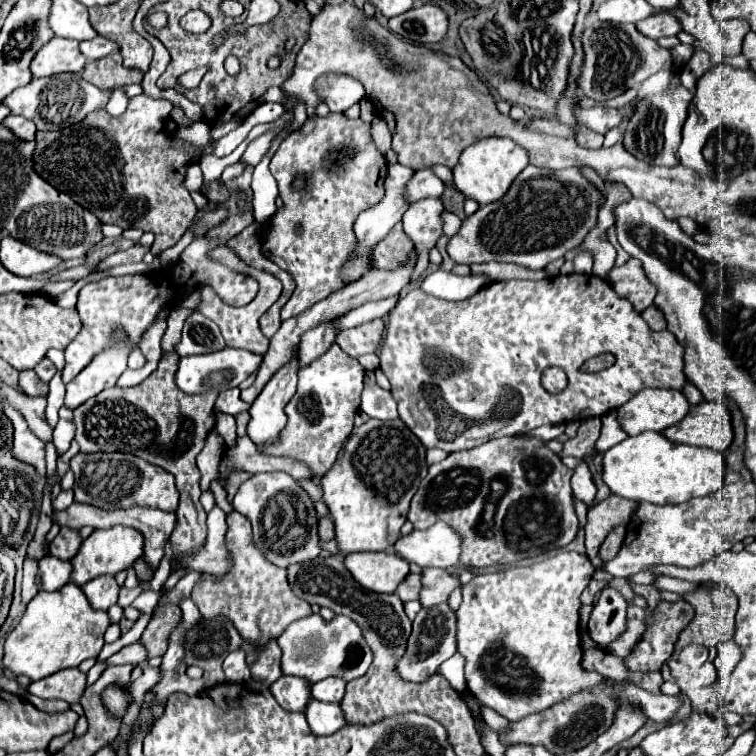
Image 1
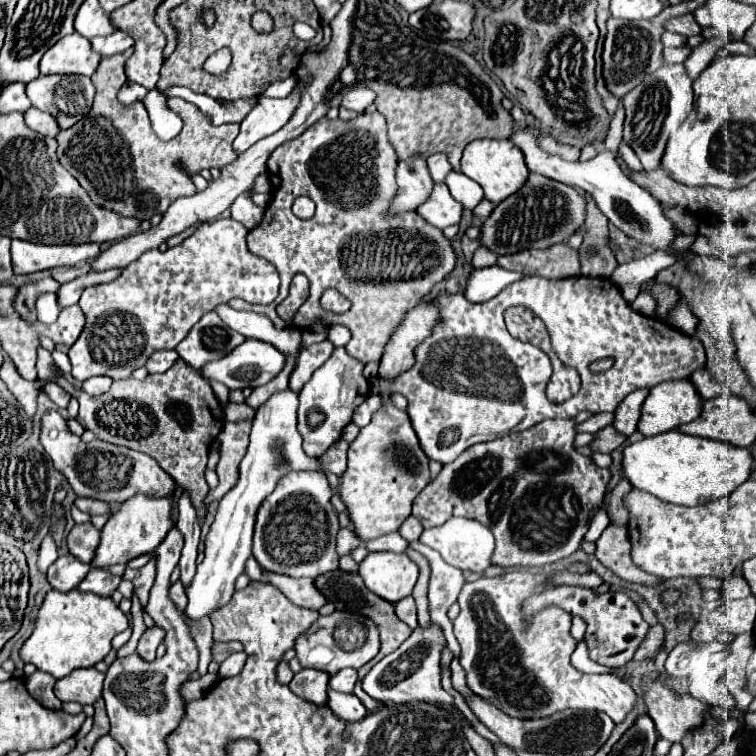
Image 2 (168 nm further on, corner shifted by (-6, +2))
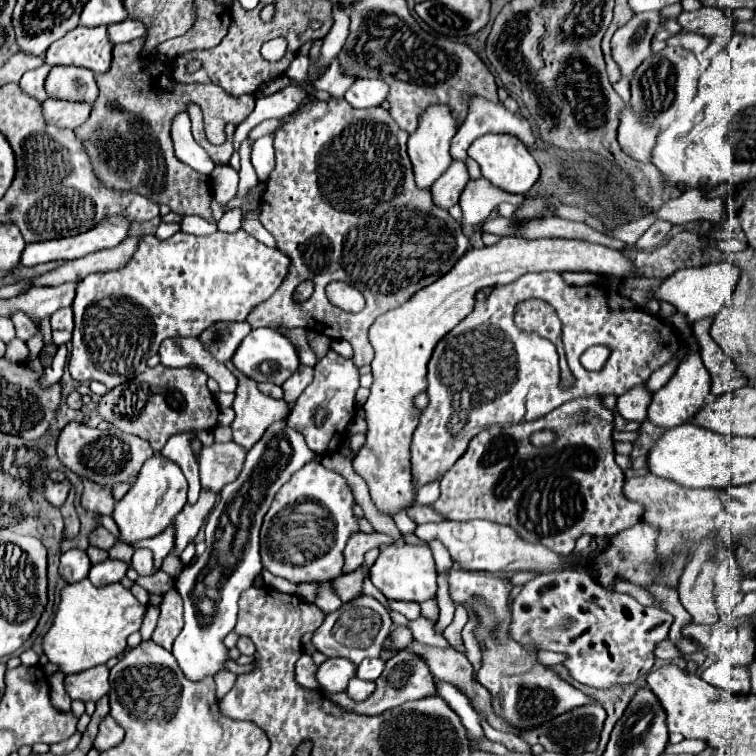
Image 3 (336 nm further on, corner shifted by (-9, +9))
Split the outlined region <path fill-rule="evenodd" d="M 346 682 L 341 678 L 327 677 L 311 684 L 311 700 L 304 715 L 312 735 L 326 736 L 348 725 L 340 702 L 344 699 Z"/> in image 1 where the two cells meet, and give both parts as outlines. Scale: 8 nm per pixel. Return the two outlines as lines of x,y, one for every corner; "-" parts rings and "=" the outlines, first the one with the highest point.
327,677
311,684
311,698
325,703
340,703
344,699
346,682
341,678
=
311,699
304,715
312,735
326,736
348,725
340,703
325,703

